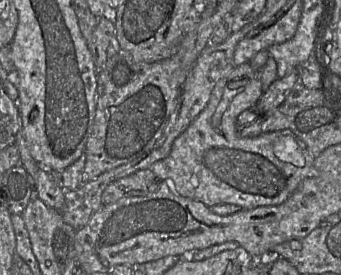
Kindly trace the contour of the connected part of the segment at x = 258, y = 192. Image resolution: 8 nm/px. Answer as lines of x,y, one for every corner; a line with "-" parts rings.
250,63
235,67
216,83
207,106
174,140
170,154
165,159
155,162
150,170
160,181
169,182
178,195
199,201
207,207
233,204
242,209
255,209
284,203
304,179
317,176
315,158
308,152
305,144
288,129
265,133
254,138
239,135
236,124
238,115
255,106
263,92
259,73
252,69

